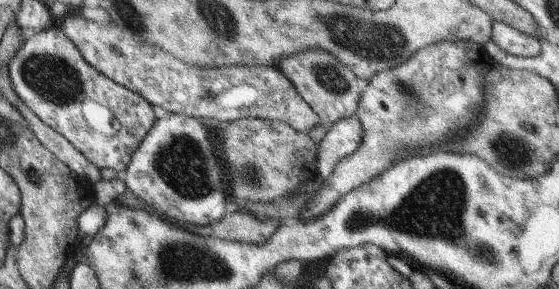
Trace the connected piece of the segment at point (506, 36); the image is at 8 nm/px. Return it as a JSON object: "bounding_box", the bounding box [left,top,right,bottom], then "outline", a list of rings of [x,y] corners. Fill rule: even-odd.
{"bounding_box":[493,21,542,57],"outline":[[[495,21],[493,25],[493,43],[509,55],[537,57],[542,54],[540,43],[533,36],[521,33],[517,28]]]}

